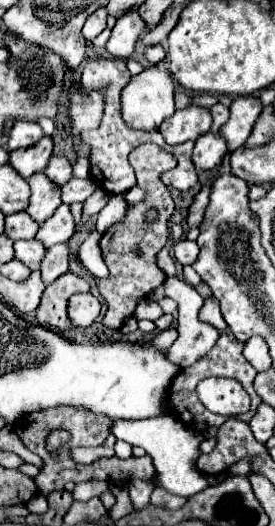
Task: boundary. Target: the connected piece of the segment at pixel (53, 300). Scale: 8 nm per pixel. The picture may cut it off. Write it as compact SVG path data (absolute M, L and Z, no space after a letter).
M64 273L42 293L40 307L36 309L36 321L58 333L70 333L76 329L68 317L68 299L74 293L88 293L92 289L90 279Z

